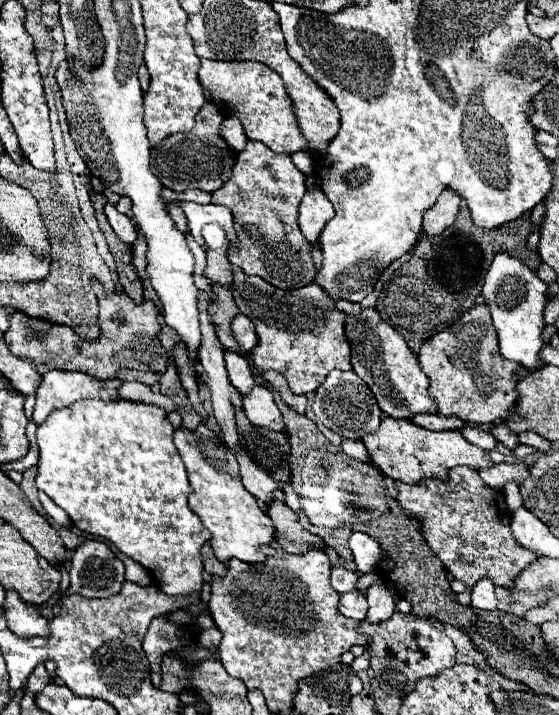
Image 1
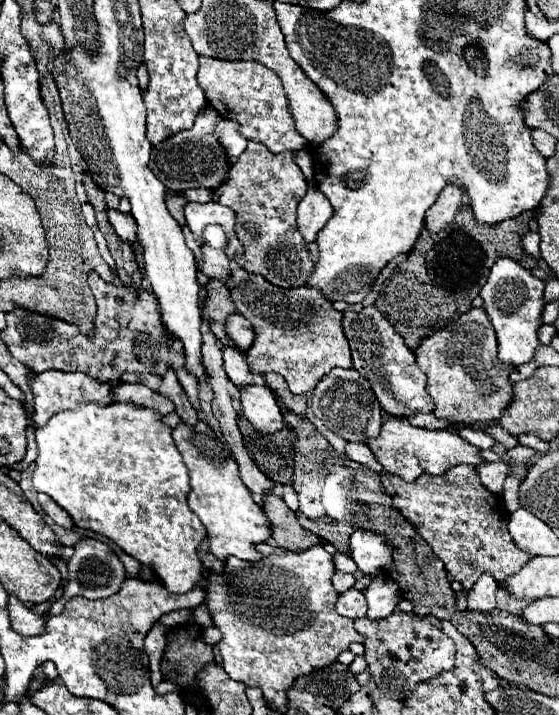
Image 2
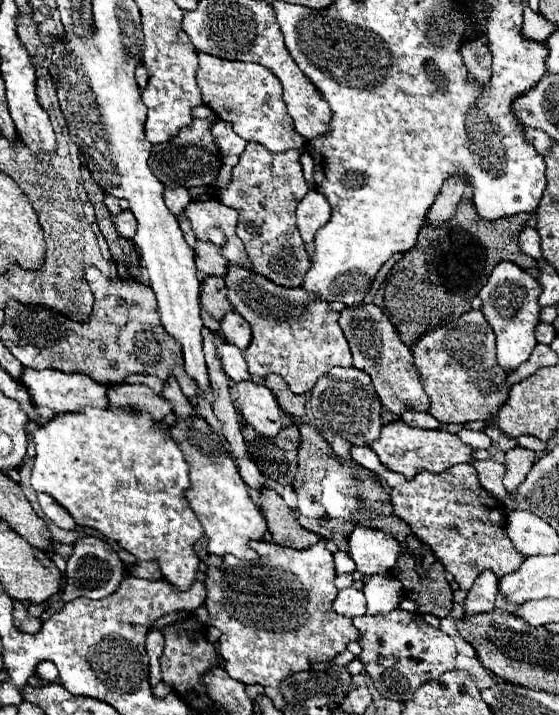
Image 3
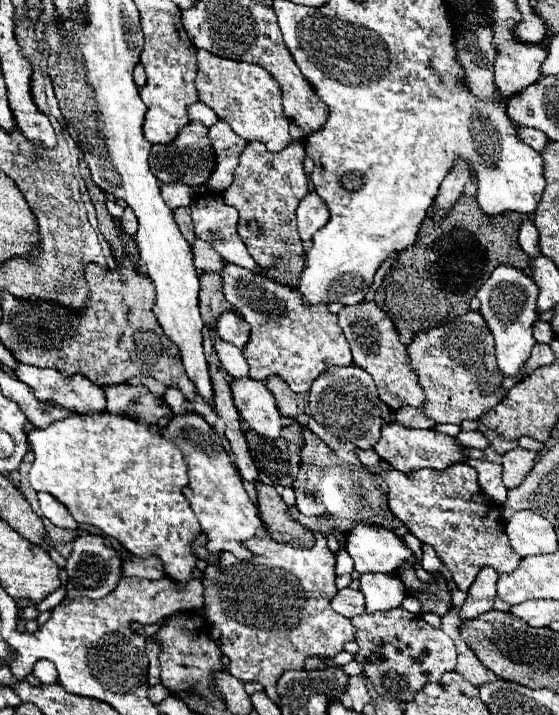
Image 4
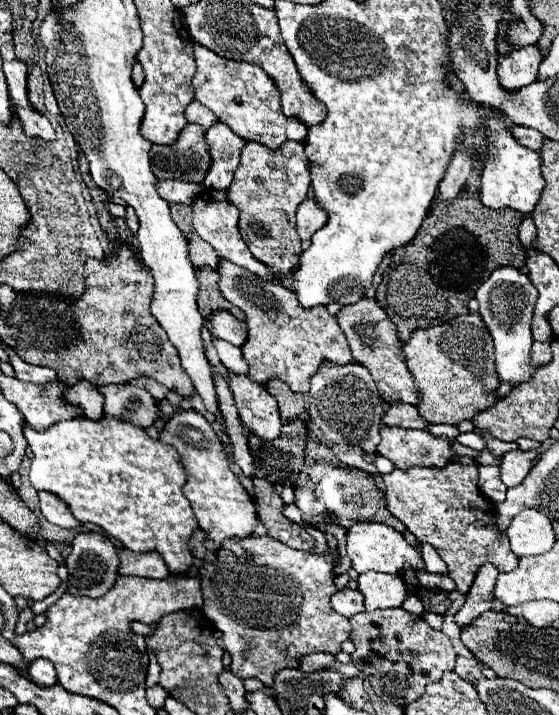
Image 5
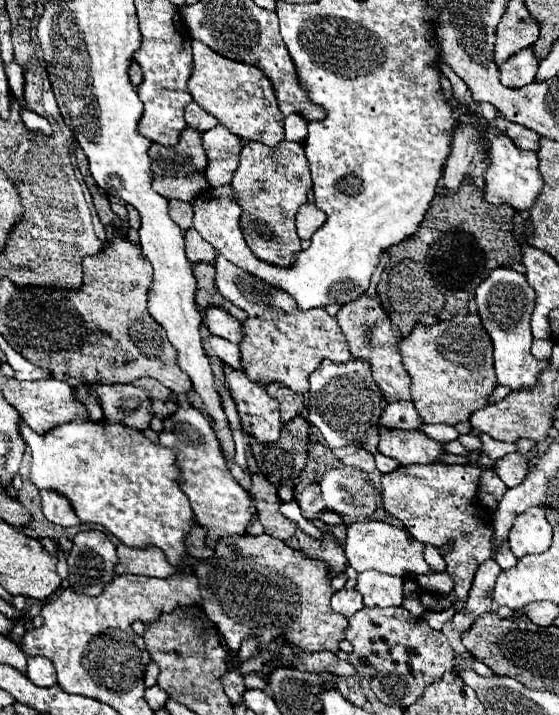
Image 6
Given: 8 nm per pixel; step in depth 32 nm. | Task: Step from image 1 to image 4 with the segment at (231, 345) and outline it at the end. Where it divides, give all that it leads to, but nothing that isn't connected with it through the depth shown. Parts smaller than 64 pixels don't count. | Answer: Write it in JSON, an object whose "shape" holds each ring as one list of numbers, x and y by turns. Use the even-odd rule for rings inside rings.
{"shape":[[216,272,200,274,200,314,206,326,214,326,216,316,230,310,228,300,222,294,222,276]]}

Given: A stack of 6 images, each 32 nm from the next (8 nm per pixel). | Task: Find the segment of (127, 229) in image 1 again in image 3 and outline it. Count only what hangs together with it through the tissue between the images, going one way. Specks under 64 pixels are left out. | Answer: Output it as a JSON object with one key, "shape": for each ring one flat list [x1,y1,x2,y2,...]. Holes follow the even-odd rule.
{"shape":[[124,210,124,212,118,214,118,216,112,216,112,222,114,222,116,230,120,232,120,236,124,236,124,238,134,238,134,234,136,234,136,218,132,216,130,210]]}

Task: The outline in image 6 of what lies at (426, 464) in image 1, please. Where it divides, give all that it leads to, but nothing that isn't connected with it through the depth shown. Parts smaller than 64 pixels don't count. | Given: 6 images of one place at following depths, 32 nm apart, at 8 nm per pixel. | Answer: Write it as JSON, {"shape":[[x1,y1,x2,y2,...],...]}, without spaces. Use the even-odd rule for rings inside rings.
{"shape":[[388,428,380,430,378,450,384,456,396,458,402,466,438,462,440,456,444,454,440,442,434,442,416,430,388,430]]}

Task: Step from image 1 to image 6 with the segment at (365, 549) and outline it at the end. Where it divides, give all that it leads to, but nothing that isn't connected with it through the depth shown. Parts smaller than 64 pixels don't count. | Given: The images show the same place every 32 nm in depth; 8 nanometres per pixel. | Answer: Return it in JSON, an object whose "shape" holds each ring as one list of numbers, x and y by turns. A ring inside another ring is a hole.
{"shape":[[364,520,364,522,352,522,346,526,346,558,350,566,356,572,364,570,376,570,382,574,392,576,420,576,420,574,432,574,428,562,424,560,424,544,410,540,406,528,396,528,386,522,378,520]]}

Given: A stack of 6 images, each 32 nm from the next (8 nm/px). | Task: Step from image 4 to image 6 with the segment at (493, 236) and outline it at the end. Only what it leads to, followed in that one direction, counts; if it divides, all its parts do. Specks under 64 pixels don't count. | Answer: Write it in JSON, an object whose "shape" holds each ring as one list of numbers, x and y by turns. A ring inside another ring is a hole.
{"shape":[[468,176,468,180,464,180,464,184,460,184,460,188,458,188,456,192,444,192,444,188,442,188,442,190,434,196,434,200,432,200,432,204,430,204,430,208,428,208,428,212,426,212,426,216,424,216,424,222,418,226,416,234,414,234,412,238,408,238,406,242,400,242,400,244,396,244,396,246,392,246,392,248,386,250,388,256,390,256,390,260,388,260,388,264,386,264,384,272,382,272,382,278,380,278,380,282,378,282,378,294,380,294,380,298,382,298,382,306,384,306,384,310,388,312,392,324,398,326,398,330,402,332,402,336,408,336,410,330,414,328,414,324,418,324,418,322,420,322,420,324,438,324,438,322,442,322,442,320,450,320,452,316,468,314,468,302,474,298,476,286,478,286,482,280,486,280,488,274,490,274,494,268,506,266,506,264,512,264,512,262,518,262,518,260,520,260,520,242,516,242,514,236,512,236,512,216,514,216,514,210,508,208,506,204,496,204,496,206,488,204,488,202,484,200,484,192,472,182,470,176]]}

